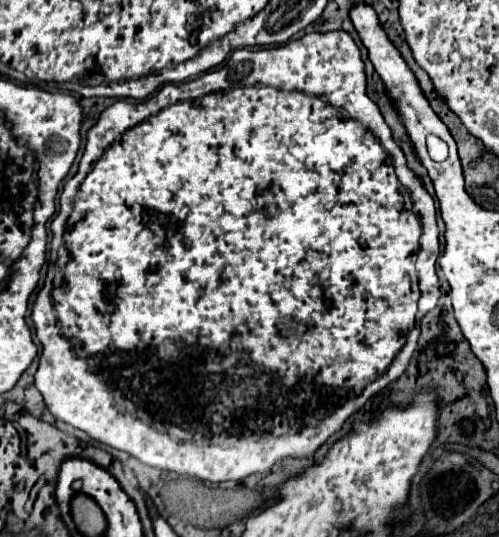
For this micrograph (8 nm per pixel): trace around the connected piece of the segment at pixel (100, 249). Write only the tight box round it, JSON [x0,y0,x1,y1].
[31,31,441,483]

